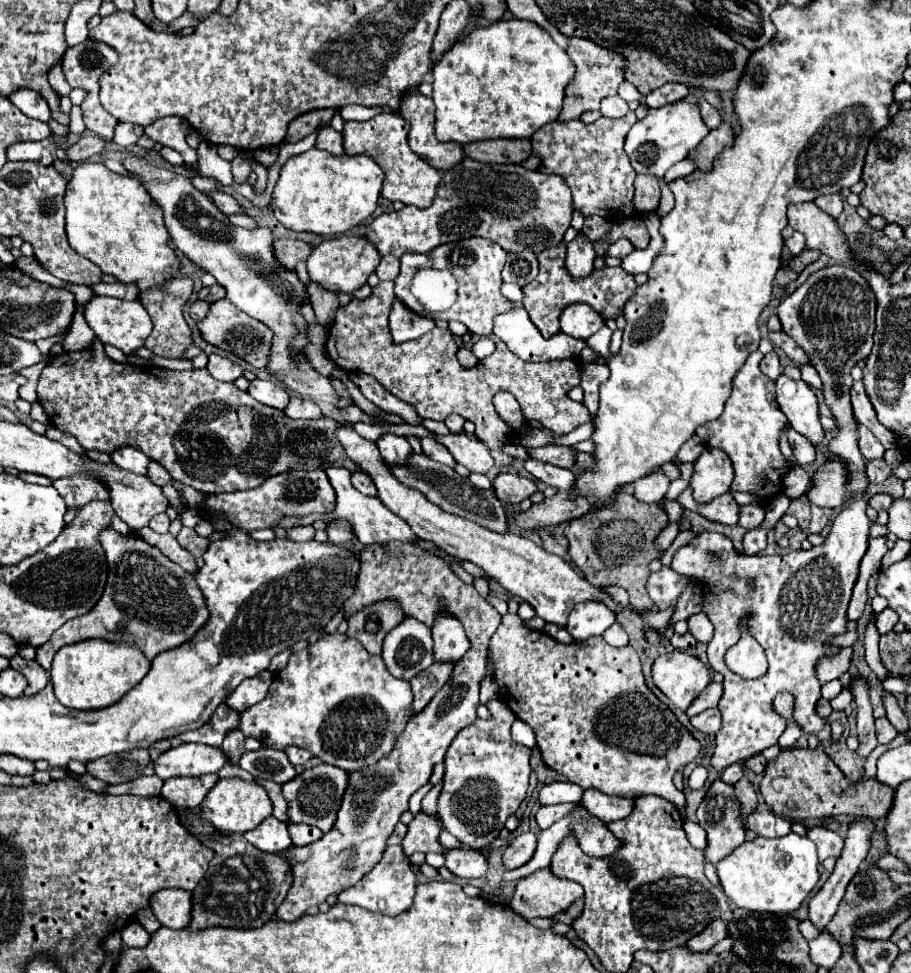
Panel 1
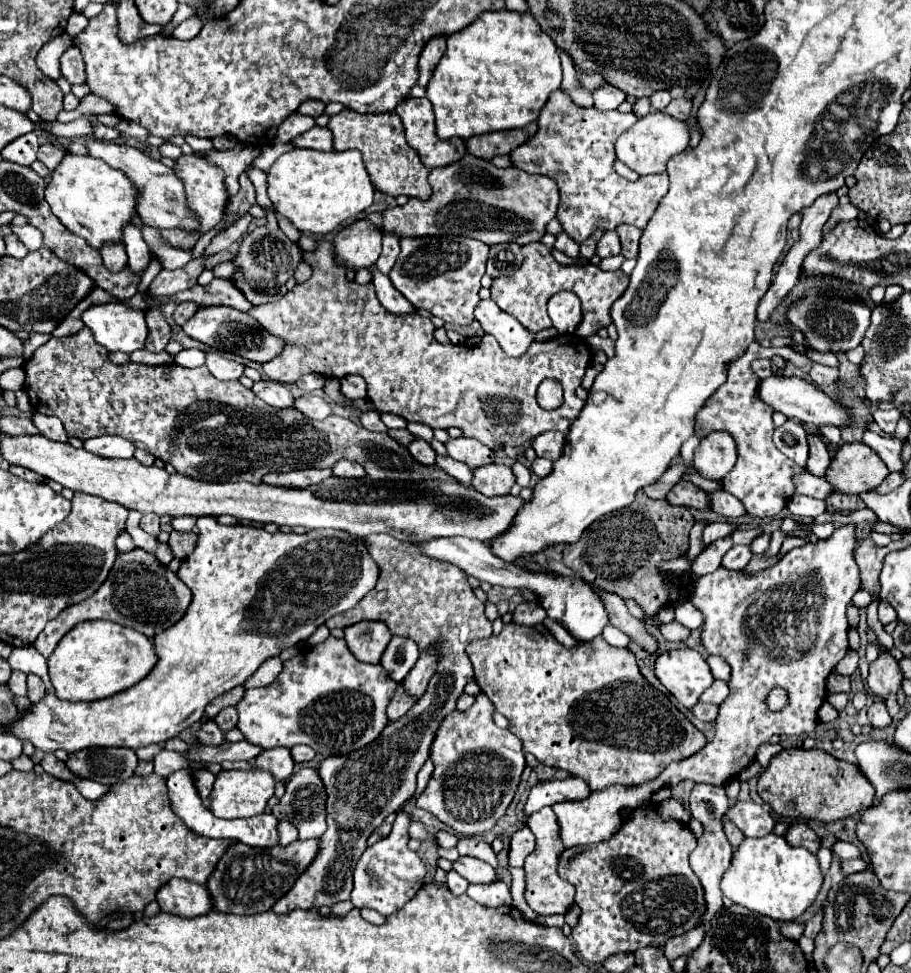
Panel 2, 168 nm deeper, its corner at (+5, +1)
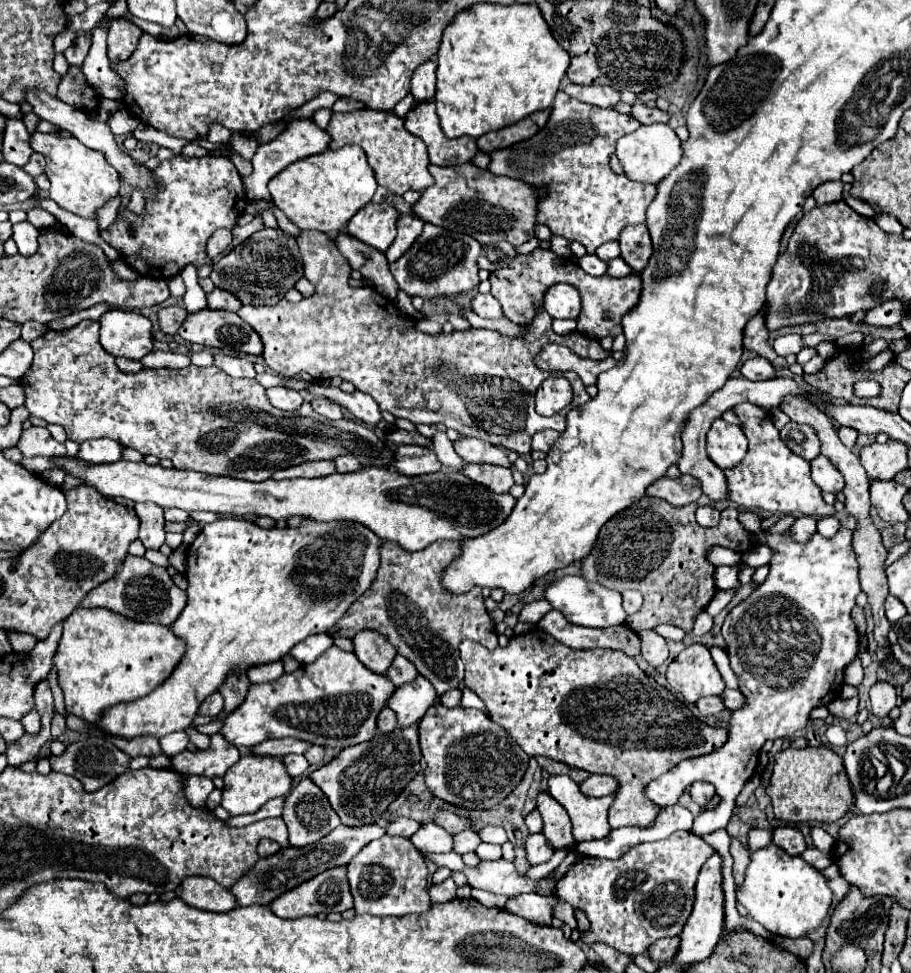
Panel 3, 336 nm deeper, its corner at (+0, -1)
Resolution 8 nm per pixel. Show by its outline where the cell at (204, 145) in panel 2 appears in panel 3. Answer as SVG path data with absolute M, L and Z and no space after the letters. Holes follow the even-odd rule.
M291 119L283 133L279 133L277 139L269 141L269 143L261 143L251 159L253 163L253 173L249 177L243 177L243 183L245 183L245 193L249 199L253 199L253 195L269 195L269 189L267 189L267 183L271 181L271 177L275 177L279 171L283 171L283 167L291 165L293 161L299 161L299 159L305 159L309 155L317 155L317 153L323 153L327 151L329 147L329 133L319 129L313 119Z

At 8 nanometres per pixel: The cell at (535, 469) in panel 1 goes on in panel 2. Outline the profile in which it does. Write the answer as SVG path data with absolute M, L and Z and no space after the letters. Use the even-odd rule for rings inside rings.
M534 459L534 463L532 463L532 473L538 477L538 479L544 479L544 477L548 477L550 473L552 473L552 461L550 459Z

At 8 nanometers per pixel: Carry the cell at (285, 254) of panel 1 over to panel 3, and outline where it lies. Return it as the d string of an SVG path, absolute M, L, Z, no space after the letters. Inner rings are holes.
M261 229L213 261L209 279L215 287L233 293L243 305L273 305L303 277L303 261L297 241L281 229Z

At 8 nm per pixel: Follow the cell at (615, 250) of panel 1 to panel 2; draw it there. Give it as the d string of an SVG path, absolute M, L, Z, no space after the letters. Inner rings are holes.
M608 231L596 247L596 255L598 257L610 257L610 255L618 255L620 253L620 239L616 235L616 231Z

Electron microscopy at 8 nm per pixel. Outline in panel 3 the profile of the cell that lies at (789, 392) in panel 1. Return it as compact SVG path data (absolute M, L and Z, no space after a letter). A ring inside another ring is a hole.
M821 455L811 461L811 477L817 487L833 495L837 495L837 491L843 491L845 487L845 479L841 471L829 459L823 459Z

